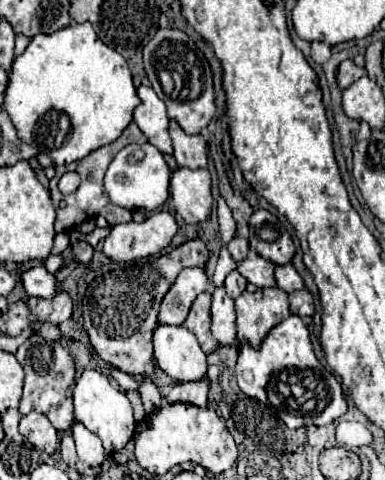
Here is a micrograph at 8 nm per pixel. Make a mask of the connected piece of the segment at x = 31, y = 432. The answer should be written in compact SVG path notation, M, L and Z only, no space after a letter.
M29 413L21 417L19 423L19 431L21 435L25 435L29 439L29 443L33 443L37 449L53 455L55 449L59 447L59 435L57 429L49 423L49 419L43 413Z

